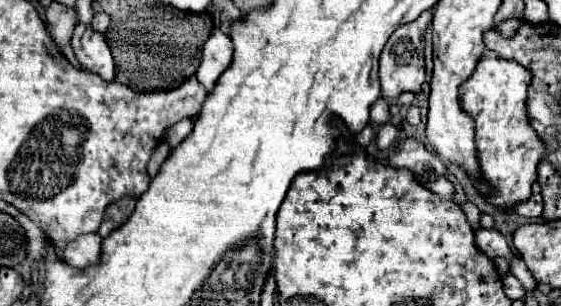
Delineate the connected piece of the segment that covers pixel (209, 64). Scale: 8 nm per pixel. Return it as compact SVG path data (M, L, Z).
M216 30L210 34L202 48L202 62L196 72L198 80L204 84L206 90L212 90L220 74L230 66L232 62L232 40L222 30Z

